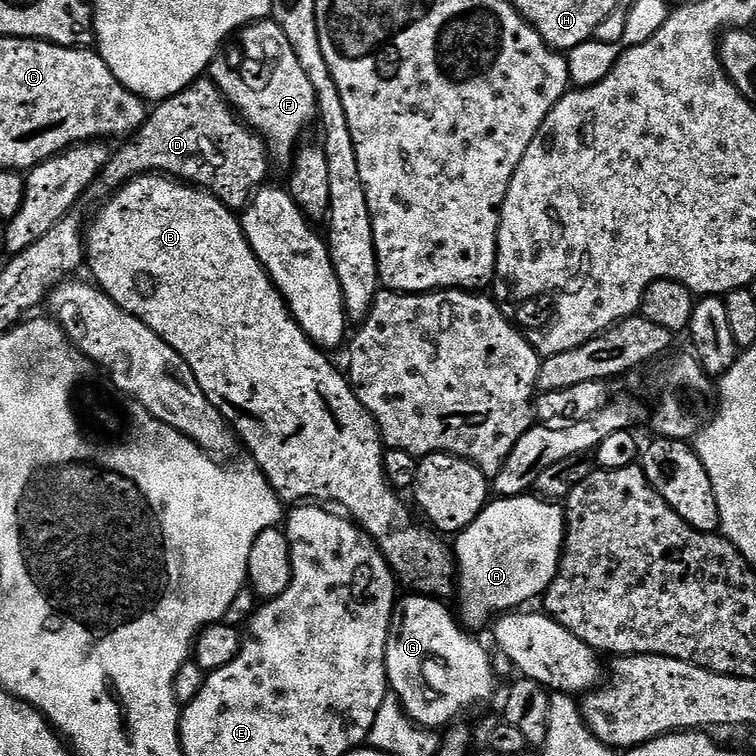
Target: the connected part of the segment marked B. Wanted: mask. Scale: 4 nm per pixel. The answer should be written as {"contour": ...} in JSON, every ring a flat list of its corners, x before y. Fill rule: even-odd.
{"contour":[[149,174,147,176,136,176,133,180,128,181,127,184,123,184,121,188,115,189,111,193,112,196,108,201,105,202,104,205,100,208,100,213,97,214,96,217,92,220,92,225,87,225,86,228,86,268,89,268,92,271,91,279,94,281,95,287,101,289,105,294,113,300,113,302,119,306,122,310,126,310,130,314,134,314,136,317,142,321,146,326,150,326,150,330,154,330,154,334,158,334,158,338,162,338,166,342,170,342,170,346,174,346,174,350,178,350,178,354,182,354,182,358,186,362,186,366,190,366,190,370,194,370,194,378,198,378,198,386,202,386,202,394,206,394,206,398,210,398,210,402,216,409,220,411,225,418,231,423,237,437,239,443,241,445,244,444,248,447,247,455,250,457,252,463,257,464,260,467,260,471,263,472,264,477,267,478,268,484,272,489,280,495,281,501,289,502,288,500,292,500,291,502,328,502,324,500,333,500,336,504,341,504,343,511,347,513,349,517,355,523,359,524,361,528,364,529,365,532,368,533,369,536,372,537,373,540,376,541,376,544,380,548,380,553,384,555,386,558,386,562,392,568,392,573,396,575,397,581,401,585,404,584,408,587,408,590,411,590,413,593,419,594,421,596,435,596,437,598,448,598,448,595,453,595,454,592,454,581,457,579,458,573,456,570,456,565,454,563,453,553,450,551,449,545,448,548,443,544,441,537,437,535,435,531,431,527,423,526,424,528,419,528,418,525,412,524,412,516,408,513,408,508,403,504,402,501,399,500,397,489,391,488,388,485,388,479,386,478,386,474,384,473,384,454,385,447,380,438,380,431,378,430,378,426,374,422,374,418,370,415,370,413,366,410,366,406,362,406,362,402,358,402,358,398,354,394,354,390,352,389,352,385,348,382,348,377,345,375,343,371,340,372,335,368,334,365,331,364,330,361,327,360,325,353,321,351,321,349,317,348,315,344,309,340,308,335,305,334,304,331,298,326,298,322,296,319,291,316,288,312,288,303,280,297,280,292,272,285,272,280,268,277,268,271,260,265,258,262,258,258,254,254,254,250,250,246,250,242,246,238,246,234,244,233,244,225,242,223,241,217,237,215,233,209,225,206,218,197,213,196,212,193,204,191,203,188,195,187,191,184,183,183,173,177,166,176,163,174]]}

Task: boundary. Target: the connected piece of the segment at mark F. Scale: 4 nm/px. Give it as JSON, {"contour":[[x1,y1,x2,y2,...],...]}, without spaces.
{"contour":[[272,19,245,24,238,39,240,57,231,64,224,54,217,54,212,60,210,79,219,86,236,115,264,139,269,157,273,161,291,161,301,143,300,135,318,120,314,86,310,86,310,78,306,78,290,41,282,34,282,26]]}

